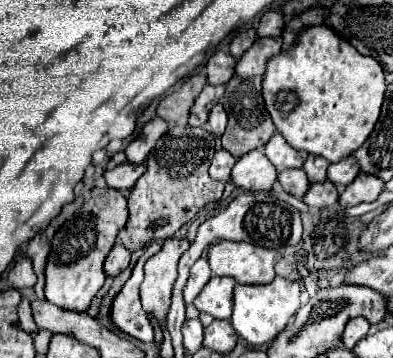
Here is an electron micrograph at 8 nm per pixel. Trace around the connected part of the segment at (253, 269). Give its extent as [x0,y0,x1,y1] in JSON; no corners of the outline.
[207,240,279,284]

